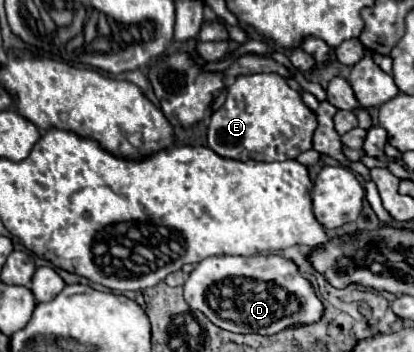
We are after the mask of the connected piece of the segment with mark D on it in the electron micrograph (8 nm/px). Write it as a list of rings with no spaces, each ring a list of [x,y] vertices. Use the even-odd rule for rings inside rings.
[[[279,255],[207,257],[191,271],[183,289],[185,289],[185,301],[191,309],[201,311],[213,325],[231,333],[241,333],[241,335],[247,335],[247,333],[275,335],[291,327],[305,327],[311,323],[319,323],[319,319],[323,319],[325,315],[325,305],[317,297],[315,287],[299,273],[299,267],[291,259],[285,259]]]

